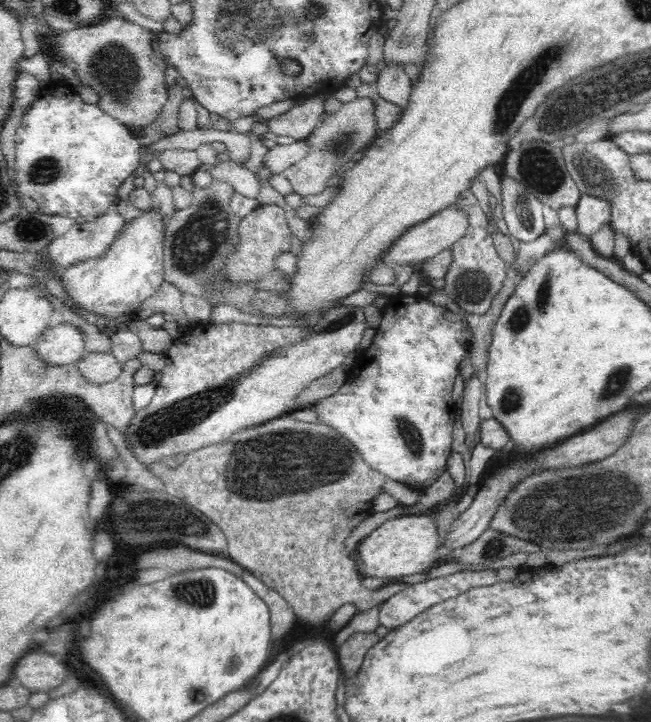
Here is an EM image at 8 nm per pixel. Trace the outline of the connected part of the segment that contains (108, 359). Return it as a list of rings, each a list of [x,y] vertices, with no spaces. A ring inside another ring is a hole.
[[[111,349],[110,352],[93,352],[78,362],[83,374],[96,383],[115,380],[123,373],[124,362],[120,362]]]

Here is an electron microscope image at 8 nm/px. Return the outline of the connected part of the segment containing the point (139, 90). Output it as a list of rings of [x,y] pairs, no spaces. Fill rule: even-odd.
[[[124,17],[108,20],[91,27],[78,27],[69,31],[53,31],[40,20],[38,26],[45,45],[51,43],[58,53],[77,64],[75,74],[82,83],[90,84],[100,95],[99,104],[112,116],[118,116],[124,124],[136,131],[152,122],[166,100],[164,62],[157,33],[131,23]]]

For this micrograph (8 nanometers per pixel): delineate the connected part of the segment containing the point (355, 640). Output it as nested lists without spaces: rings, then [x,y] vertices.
[[[355,632],[335,649],[337,659],[342,666],[343,672],[348,679],[356,679],[362,668],[366,653],[380,642],[380,636],[373,632]]]

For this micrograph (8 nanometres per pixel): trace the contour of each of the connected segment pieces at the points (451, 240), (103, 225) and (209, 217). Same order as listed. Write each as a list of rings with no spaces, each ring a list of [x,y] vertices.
[[[458,201],[440,209],[440,212],[428,217],[428,220],[423,223],[409,228],[399,243],[391,249],[387,258],[383,260],[384,264],[391,265],[393,268],[397,264],[403,263],[417,267],[426,260],[441,254],[444,250],[452,249],[471,226],[471,208],[472,205],[464,205],[462,201]]]
[[[113,206],[92,220],[77,222],[64,234],[54,237],[47,254],[66,269],[86,257],[100,257],[112,245],[112,238],[122,224],[124,217]]]
[[[213,180],[212,184],[205,189],[195,188],[193,190],[193,201],[188,208],[174,212],[165,232],[165,280],[175,284],[181,292],[208,300],[214,307],[221,306],[221,304],[231,304],[234,307],[244,309],[248,304],[248,298],[252,296],[252,292],[256,288],[254,278],[249,278],[248,275],[232,277],[231,266],[233,264],[231,264],[231,260],[240,254],[240,244],[242,244],[242,236],[238,235],[242,218],[232,210],[228,202],[232,190],[233,188],[229,184]]]

